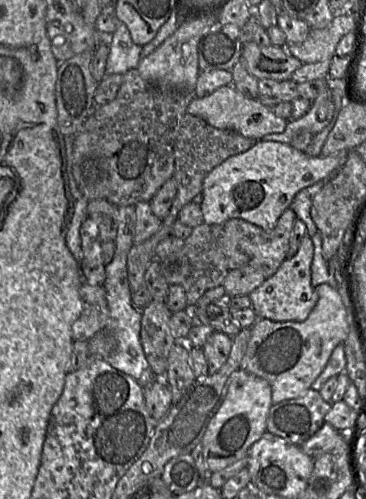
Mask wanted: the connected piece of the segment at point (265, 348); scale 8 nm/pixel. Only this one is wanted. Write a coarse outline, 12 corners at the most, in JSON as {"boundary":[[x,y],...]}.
{"boundary":[[338,290],[304,321],[258,318],[241,369],[273,405],[304,395],[349,334]]}

